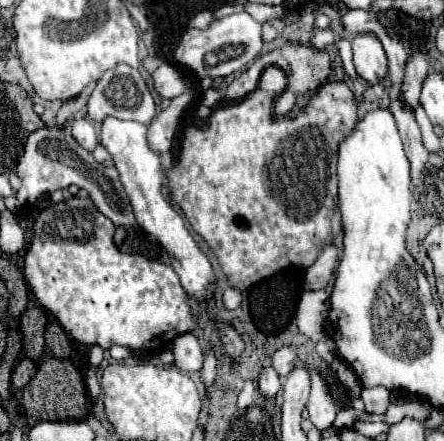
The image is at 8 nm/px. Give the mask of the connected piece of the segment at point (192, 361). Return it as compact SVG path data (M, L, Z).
M183 333L177 335L173 341L173 355L175 355L175 365L181 371L201 371L203 367L203 351L193 333Z

